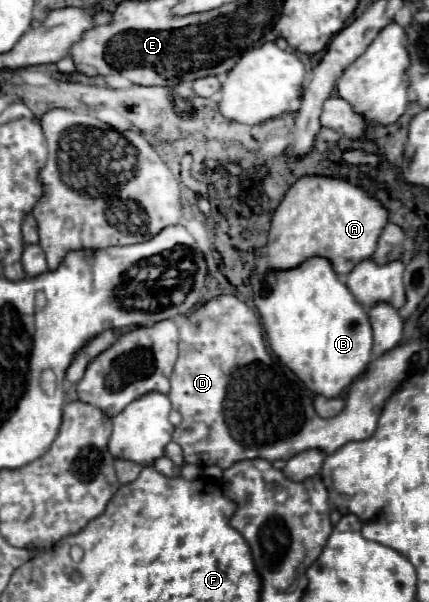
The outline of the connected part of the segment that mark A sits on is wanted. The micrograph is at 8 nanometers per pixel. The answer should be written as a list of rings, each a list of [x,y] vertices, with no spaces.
[[[302,176],[288,188],[272,216],[266,262],[274,270],[288,270],[310,256],[324,256],[338,274],[348,274],[358,262],[374,254],[388,214],[384,204],[362,186],[332,176]]]

